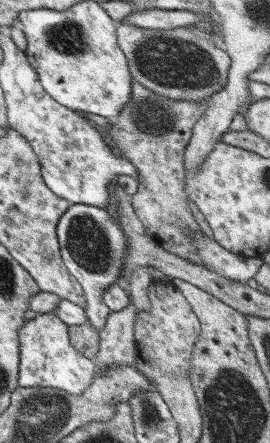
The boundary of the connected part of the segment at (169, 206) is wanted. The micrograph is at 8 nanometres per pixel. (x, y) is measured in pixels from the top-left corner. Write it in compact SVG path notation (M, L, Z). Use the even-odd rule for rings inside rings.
M137 80L132 86L131 102L119 118L110 122L111 126L107 129L122 155L137 167L137 192L131 196L137 218L146 234L163 250L185 261L203 265L190 237L192 230L200 232L200 228L187 206L190 200L184 192L184 151L191 138L192 128L205 113L207 100L200 103L171 100L143 88L137 84Z

